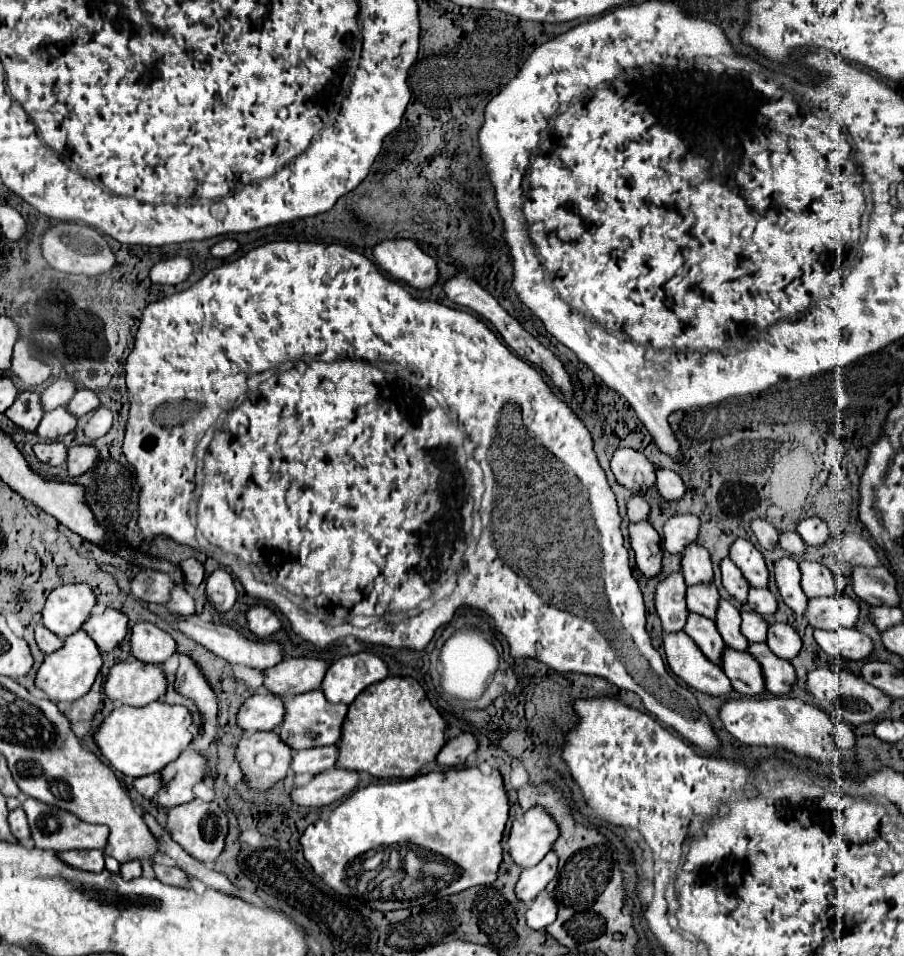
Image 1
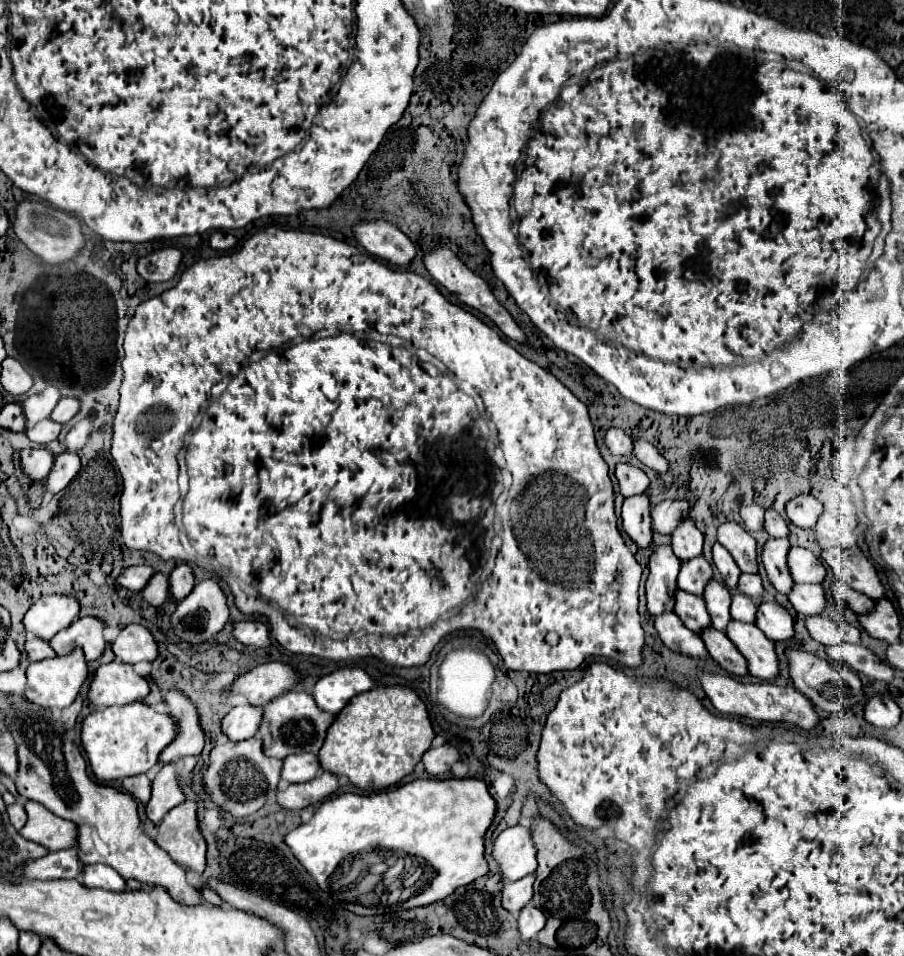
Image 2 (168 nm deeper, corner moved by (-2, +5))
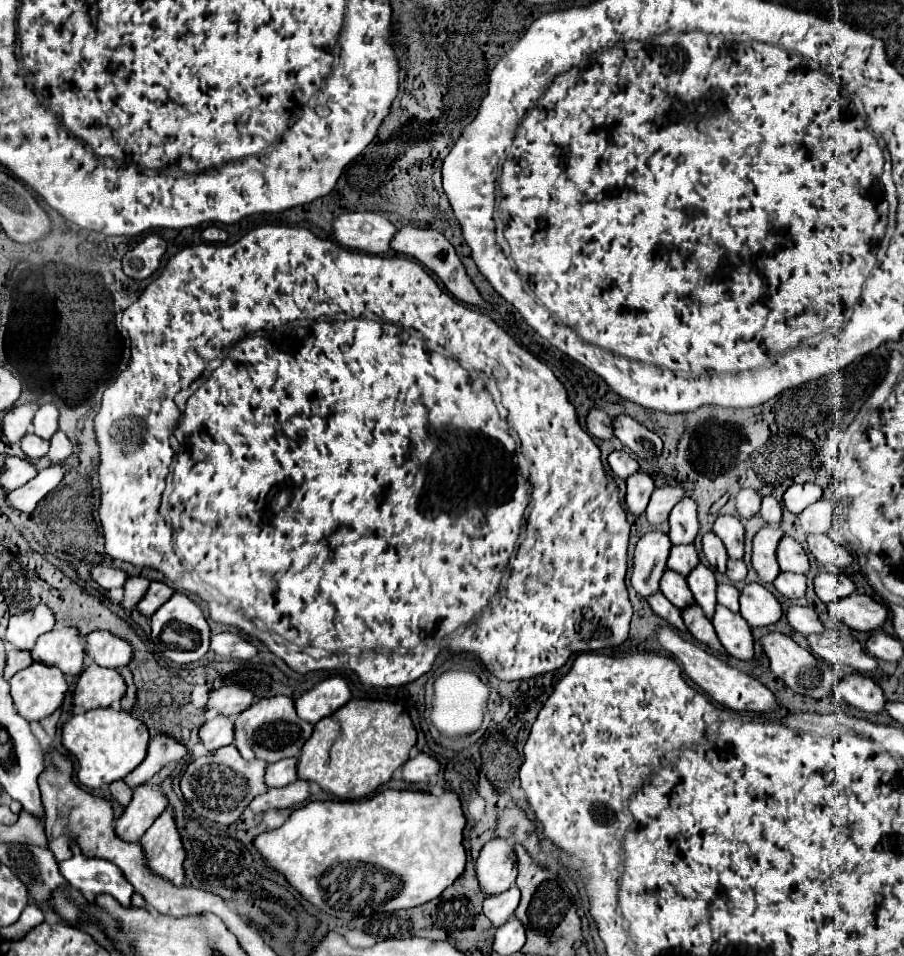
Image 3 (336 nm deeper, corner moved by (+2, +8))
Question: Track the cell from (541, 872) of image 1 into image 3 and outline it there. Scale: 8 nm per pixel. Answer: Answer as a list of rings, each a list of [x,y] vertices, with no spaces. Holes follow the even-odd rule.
[[[513,885],[509,891],[501,895],[487,897],[483,901],[483,913],[491,921],[491,927],[497,929],[513,915],[513,911],[517,909],[517,903],[519,903],[519,889]]]

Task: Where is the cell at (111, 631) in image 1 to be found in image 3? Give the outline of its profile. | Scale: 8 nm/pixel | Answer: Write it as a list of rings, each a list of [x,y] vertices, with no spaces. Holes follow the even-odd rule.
[[[59,627],[41,635],[31,649],[33,663],[51,665],[63,671],[69,687],[85,663],[85,639],[75,627]]]

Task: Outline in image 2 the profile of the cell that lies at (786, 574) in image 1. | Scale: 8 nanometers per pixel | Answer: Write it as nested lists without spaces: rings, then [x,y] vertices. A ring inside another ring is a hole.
[[[771,538],[763,546],[763,554],[761,554],[767,576],[781,594],[789,594],[791,586],[795,584],[791,580],[791,570],[787,570],[787,550],[791,550],[787,538]]]

